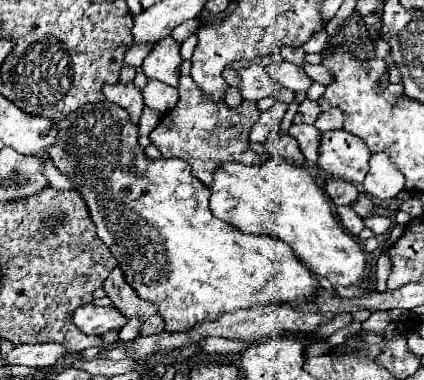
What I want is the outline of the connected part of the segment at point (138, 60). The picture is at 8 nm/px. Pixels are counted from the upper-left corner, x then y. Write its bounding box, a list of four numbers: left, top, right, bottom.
[124,44,152,68]

